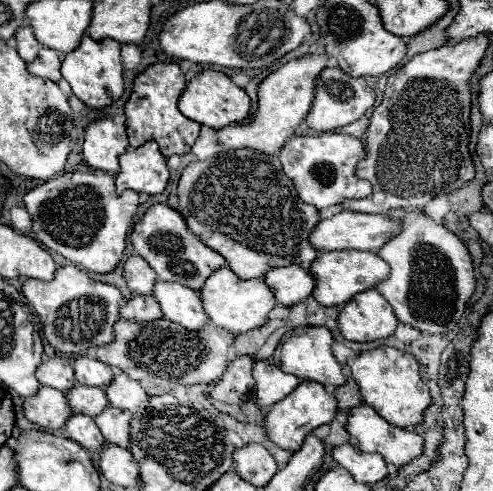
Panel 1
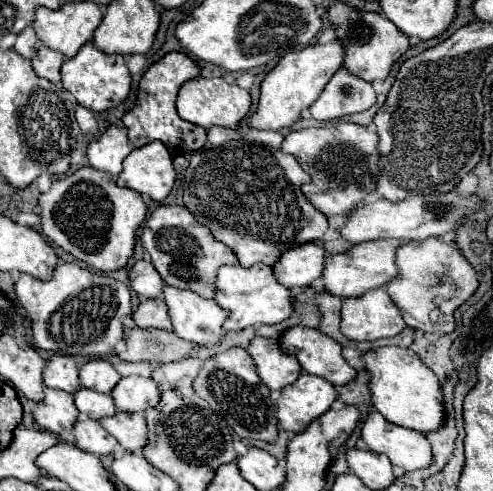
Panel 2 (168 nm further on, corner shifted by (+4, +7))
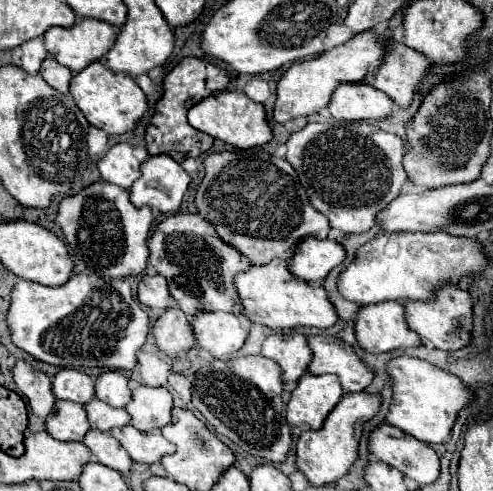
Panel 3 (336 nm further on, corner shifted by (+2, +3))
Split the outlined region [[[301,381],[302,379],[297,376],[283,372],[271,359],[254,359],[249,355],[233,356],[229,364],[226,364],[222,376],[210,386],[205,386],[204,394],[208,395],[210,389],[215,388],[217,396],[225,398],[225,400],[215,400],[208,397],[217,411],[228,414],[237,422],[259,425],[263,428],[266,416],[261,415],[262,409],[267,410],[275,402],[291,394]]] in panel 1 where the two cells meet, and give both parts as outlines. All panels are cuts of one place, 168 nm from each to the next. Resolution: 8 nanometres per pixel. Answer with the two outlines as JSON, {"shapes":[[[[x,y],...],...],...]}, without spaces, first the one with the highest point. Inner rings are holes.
{"shapes":[[[[249,355],[233,356],[226,364],[222,376],[210,386],[205,386],[204,394],[208,395],[210,389],[217,390],[217,396],[225,400],[208,399],[217,411],[228,414],[237,422],[259,425],[265,427],[265,418],[262,408],[254,399],[255,380],[252,375],[254,357]]],[[[254,359],[252,375],[255,380],[254,399],[263,410],[291,394],[302,381],[283,372],[271,359]]]]}

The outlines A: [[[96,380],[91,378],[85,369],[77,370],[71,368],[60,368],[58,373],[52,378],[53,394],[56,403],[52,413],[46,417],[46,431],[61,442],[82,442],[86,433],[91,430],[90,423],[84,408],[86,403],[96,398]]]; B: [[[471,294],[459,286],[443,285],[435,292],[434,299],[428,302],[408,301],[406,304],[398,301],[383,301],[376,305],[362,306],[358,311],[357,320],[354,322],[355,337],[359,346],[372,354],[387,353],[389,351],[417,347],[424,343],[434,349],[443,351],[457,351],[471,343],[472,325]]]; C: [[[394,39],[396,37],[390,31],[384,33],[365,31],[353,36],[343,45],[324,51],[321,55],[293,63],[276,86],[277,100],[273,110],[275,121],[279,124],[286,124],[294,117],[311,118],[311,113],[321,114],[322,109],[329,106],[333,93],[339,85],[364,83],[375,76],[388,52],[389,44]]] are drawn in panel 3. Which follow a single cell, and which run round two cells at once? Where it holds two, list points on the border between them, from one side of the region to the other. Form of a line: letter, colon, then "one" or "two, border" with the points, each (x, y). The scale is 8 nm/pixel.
A: two, border (56, 400), (70, 400), (83, 406)
B: two, border (404, 304), (406, 323), (423, 342)
C: one

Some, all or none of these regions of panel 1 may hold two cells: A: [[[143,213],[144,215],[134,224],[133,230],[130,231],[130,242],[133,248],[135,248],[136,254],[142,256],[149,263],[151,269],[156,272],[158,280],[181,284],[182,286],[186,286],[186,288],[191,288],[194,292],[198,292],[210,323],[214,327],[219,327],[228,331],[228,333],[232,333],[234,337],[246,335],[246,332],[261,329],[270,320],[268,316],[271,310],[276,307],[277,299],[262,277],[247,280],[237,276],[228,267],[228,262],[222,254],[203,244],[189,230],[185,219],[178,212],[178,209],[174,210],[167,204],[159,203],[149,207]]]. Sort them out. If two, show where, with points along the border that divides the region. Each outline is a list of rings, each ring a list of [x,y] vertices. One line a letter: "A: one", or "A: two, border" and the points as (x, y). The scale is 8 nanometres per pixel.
A: two, border (227, 265), (219, 267), (204, 282), (199, 292)

